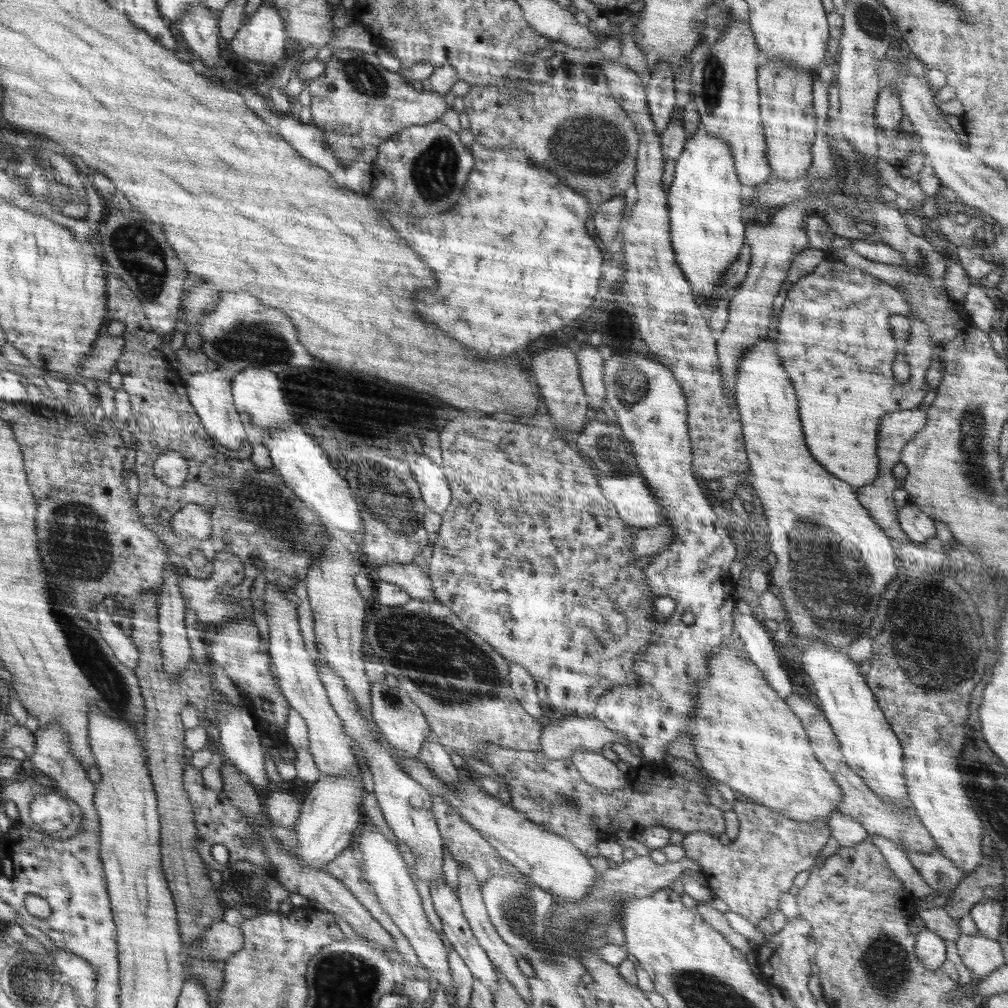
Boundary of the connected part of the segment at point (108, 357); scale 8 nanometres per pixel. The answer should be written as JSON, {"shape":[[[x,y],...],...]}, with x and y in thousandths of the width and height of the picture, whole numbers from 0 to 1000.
{"shape":[[[102,331],[100,336],[95,337],[89,351],[82,357],[78,373],[80,377],[107,378],[109,370],[115,365],[117,356],[123,347],[122,333],[109,334]]]}

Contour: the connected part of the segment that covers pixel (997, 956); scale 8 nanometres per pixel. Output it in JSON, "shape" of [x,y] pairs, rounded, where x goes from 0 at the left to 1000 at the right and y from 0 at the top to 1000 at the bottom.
{"shape":[[[971,925],[966,929],[954,927],[948,934],[948,939],[954,954],[968,972],[997,956],[995,942],[989,933],[976,931]]]}

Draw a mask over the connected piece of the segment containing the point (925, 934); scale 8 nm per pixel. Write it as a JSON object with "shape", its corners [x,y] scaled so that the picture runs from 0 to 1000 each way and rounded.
{"shape":[[[919,921],[908,928],[908,945],[921,962],[933,961],[939,952],[938,933]]]}

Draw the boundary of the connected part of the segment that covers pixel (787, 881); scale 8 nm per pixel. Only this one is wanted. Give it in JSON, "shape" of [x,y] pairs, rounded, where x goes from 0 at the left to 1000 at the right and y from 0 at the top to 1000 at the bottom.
{"shape":[[[729,794],[727,805],[733,813],[732,829],[722,838],[716,838],[712,831],[697,825],[683,826],[677,833],[681,850],[688,852],[700,870],[700,879],[705,882],[709,891],[714,891],[722,898],[722,903],[735,907],[748,918],[773,901],[772,893],[787,878],[792,865],[804,863],[824,829],[819,813],[789,814],[776,807],[766,805],[756,798],[747,795]]]}

